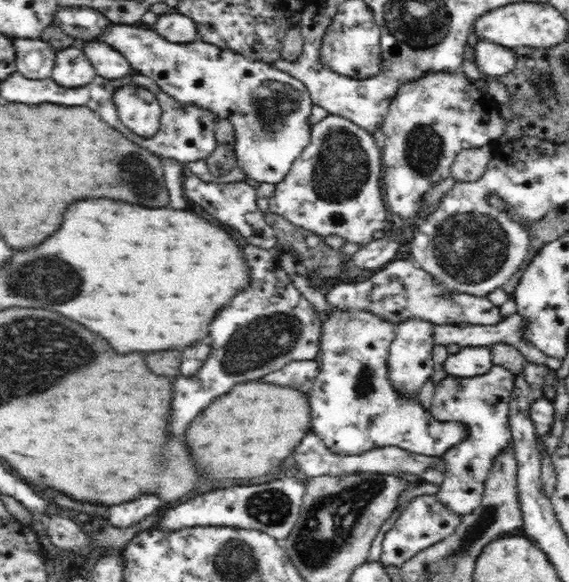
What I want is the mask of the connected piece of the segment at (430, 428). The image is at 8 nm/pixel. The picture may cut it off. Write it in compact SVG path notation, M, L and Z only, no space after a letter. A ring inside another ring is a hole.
M333 308L328 315L323 316L317 357L319 373L312 392L308 394L308 400L311 426L334 454L343 457L358 456L369 450L394 446L410 453L440 457L467 436L467 430L460 423L440 422L431 413L424 411L418 400L412 401L394 392L394 387L388 381L386 354L394 340L396 325L366 311L340 311Z

